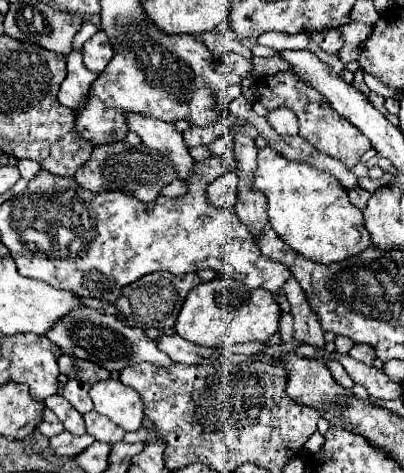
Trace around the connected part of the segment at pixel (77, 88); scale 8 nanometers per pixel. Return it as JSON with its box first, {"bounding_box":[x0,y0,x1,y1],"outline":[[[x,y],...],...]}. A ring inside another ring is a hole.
{"bounding_box":[57,51,97,111],"outline":[[[71,51],[67,55],[67,77],[61,83],[61,89],[57,93],[59,103],[77,111],[79,105],[83,105],[83,99],[87,99],[95,79],[97,79],[97,73],[89,71],[83,65],[81,51]]]}

